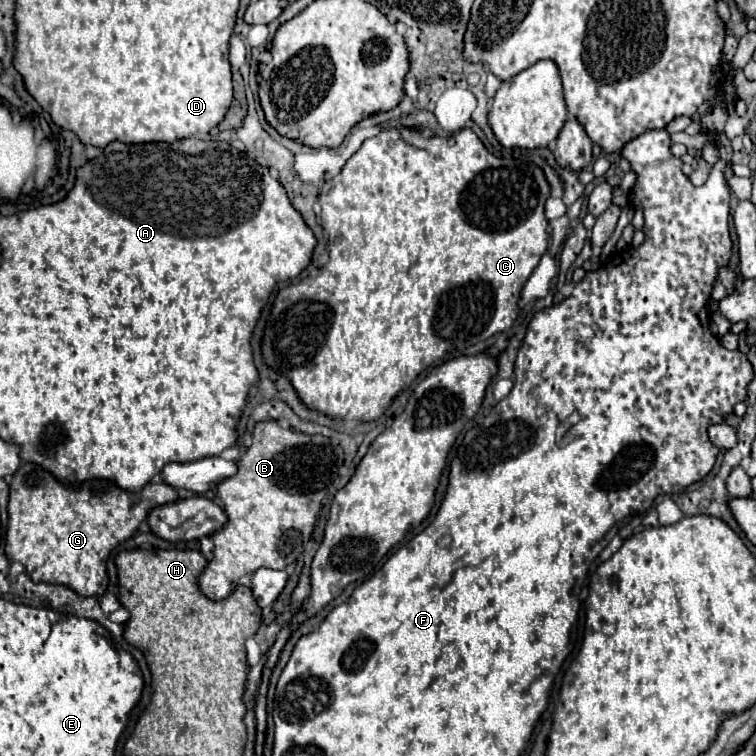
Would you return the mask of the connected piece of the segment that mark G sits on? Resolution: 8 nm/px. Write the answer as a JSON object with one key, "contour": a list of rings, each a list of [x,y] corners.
{"contour":[[[21,464],[11,480],[9,494],[9,528],[5,554],[11,562],[21,562],[33,582],[65,584],[81,596],[103,596],[109,584],[107,558],[109,554],[129,540],[141,522],[147,520],[151,508],[177,502],[177,492],[165,482],[151,482],[141,492],[125,492],[109,480],[89,480],[79,488],[67,488],[57,482],[49,472],[35,464]]]}

